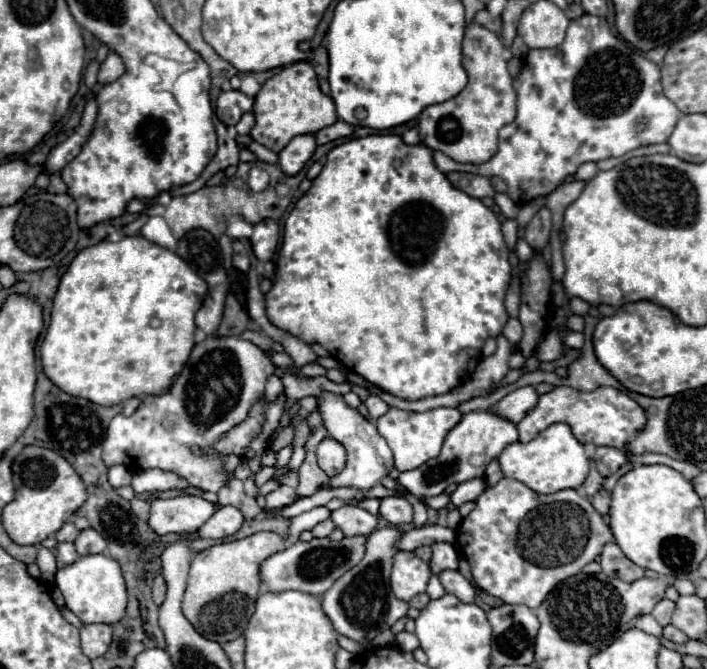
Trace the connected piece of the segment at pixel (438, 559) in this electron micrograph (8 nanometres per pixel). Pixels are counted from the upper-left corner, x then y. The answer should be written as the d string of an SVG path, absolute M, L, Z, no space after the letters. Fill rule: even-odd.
M433 544L433 556L431 556L431 572L439 574L443 570L457 570L457 562L459 562L459 554L451 544Z

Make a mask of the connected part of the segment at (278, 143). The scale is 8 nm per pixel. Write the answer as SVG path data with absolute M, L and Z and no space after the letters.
M295 62L269 78L255 96L253 114L255 126L249 132L251 138L273 152L281 152L297 134L315 134L337 120L335 104L319 90L317 76L309 62Z

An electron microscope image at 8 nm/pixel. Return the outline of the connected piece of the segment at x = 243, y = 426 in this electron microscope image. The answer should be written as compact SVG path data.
M261 396L259 400L253 402L251 410L249 410L249 416L239 422L237 426L233 426L227 434L223 434L213 446L209 446L207 450L205 448L199 448L199 446L193 446L193 452L195 454L219 454L219 456L227 456L227 454L235 454L235 456L241 456L245 458L247 450L249 450L249 444L259 436L261 432L261 426L265 422L265 408L267 408L269 400L265 396Z

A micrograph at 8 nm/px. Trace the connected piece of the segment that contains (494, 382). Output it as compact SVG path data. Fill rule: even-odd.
M499 334L497 336L497 350L491 356L483 358L479 362L477 370L473 372L473 376L467 382L463 382L457 390L451 390L451 392L441 394L441 396L433 396L433 398L423 398L423 400L417 400L417 402L403 400L403 398L397 398L393 394L387 394L387 392L379 392L377 396L383 402L387 402L389 406L409 410L409 412L425 412L425 410L439 408L439 406L457 408L461 402L465 402L469 398L489 396L501 384L501 380L509 372L507 360L509 360L511 352L513 352L511 342L503 334Z

